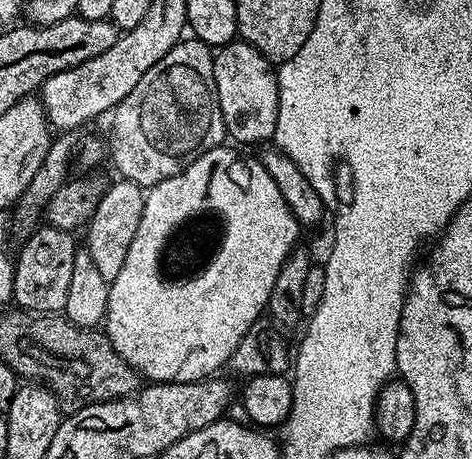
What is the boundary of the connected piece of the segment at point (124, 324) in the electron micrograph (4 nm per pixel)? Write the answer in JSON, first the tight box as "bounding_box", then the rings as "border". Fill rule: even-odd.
{"bounding_box":[104,146,299,384],"border":[[[219,146],[200,154],[180,174],[172,178],[164,178],[156,186],[146,192],[144,215],[140,218],[140,226],[132,238],[132,246],[128,246],[128,255],[124,257],[124,266],[114,280],[109,281],[110,293],[104,331],[112,342],[116,354],[124,358],[128,366],[138,371],[139,377],[160,384],[191,384],[197,380],[213,377],[221,368],[230,363],[236,346],[240,346],[240,338],[248,334],[248,326],[256,322],[267,311],[272,282],[276,282],[276,274],[280,274],[280,266],[290,257],[299,243],[298,219],[288,210],[288,202],[284,202],[284,194],[280,194],[276,182],[272,182],[272,174],[264,170],[261,159],[249,160],[227,146]],[[201,204],[209,208],[224,210],[228,222],[228,238],[226,248],[222,248],[218,260],[214,260],[210,272],[202,276],[202,280],[194,280],[194,284],[162,284],[158,280],[158,248],[162,248],[162,240],[166,240],[166,232],[182,220],[188,207],[195,208]]]}

